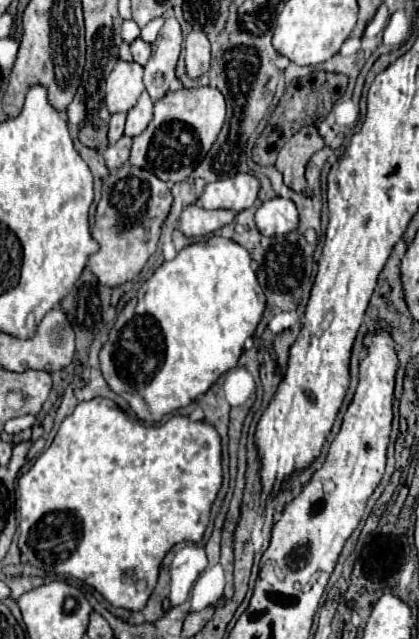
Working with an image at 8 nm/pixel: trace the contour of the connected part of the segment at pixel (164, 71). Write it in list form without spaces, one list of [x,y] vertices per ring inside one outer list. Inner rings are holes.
[[[169,16],[163,28],[159,30],[153,54],[145,64],[143,82],[153,102],[165,96],[169,90],[169,84],[175,80],[175,66],[181,52],[181,42],[183,42],[181,26],[175,16]]]

